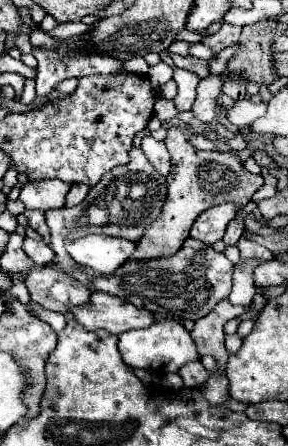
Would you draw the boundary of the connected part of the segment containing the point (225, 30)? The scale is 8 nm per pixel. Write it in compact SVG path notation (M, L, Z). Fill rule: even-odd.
M223 22L221 28L219 28L219 32L203 38L201 42L203 42L205 46L209 46L211 52L217 56L221 50L225 50L225 48L229 48L229 46L235 46L237 40L239 40L239 34L241 34L241 28L239 28L239 26L233 26L233 24L225 24L225 22Z

